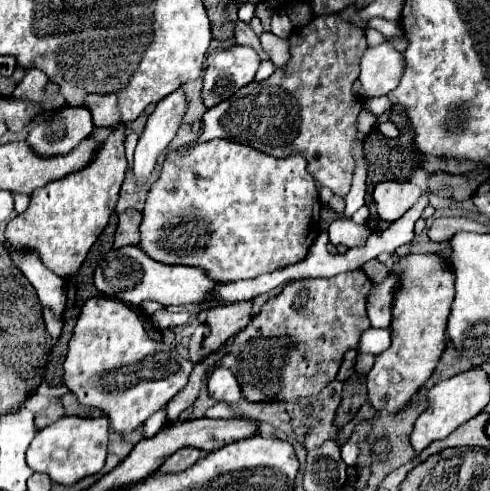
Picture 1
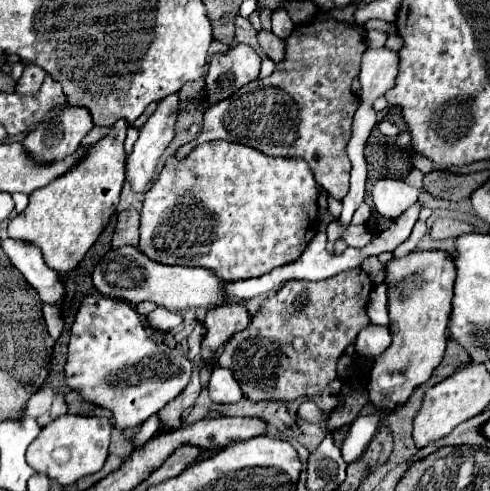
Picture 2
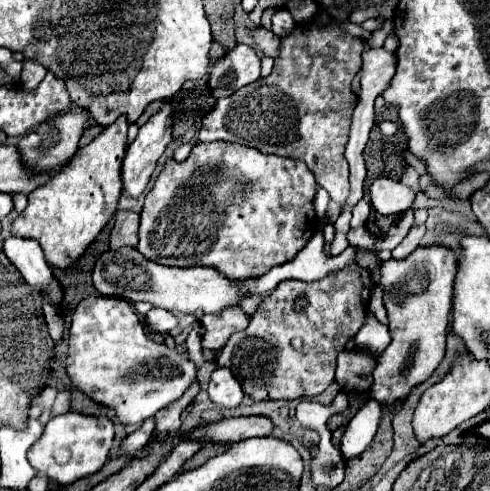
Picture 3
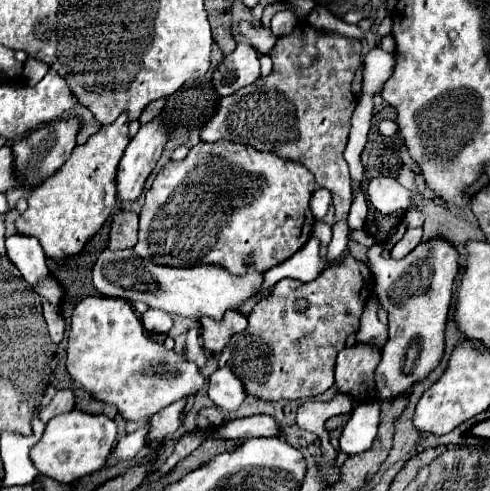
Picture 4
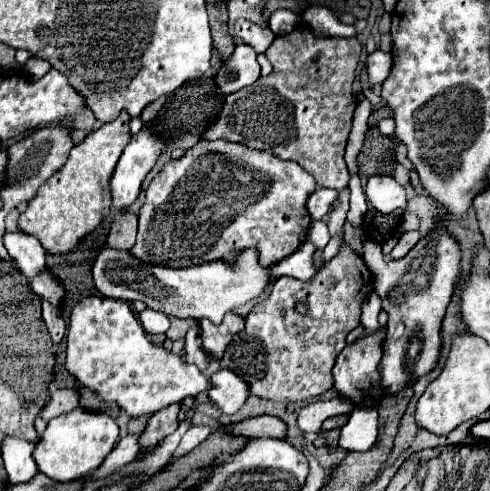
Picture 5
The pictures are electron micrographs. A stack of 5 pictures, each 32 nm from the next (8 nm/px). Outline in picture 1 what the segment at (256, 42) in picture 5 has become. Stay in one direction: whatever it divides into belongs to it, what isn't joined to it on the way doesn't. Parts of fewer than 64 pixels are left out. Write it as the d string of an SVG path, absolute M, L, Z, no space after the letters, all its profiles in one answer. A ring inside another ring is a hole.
M264 32L260 36L260 44L276 68L284 68L288 64L288 60L290 60L290 48L288 48L290 42L288 40L282 40L282 38L274 36L272 32Z

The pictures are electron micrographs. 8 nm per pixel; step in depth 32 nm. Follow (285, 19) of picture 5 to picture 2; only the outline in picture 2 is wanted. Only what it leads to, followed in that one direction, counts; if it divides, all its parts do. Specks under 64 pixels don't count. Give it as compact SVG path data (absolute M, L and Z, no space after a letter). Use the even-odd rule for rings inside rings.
M274 10L272 12L272 32L278 38L288 38L294 30L294 24L290 20L290 16L284 10Z

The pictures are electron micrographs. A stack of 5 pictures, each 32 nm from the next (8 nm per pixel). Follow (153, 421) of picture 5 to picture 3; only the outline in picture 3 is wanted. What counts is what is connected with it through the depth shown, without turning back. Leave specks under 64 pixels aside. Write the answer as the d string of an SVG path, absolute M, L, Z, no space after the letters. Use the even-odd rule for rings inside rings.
M194 382L178 400L174 400L172 404L168 404L160 412L156 412L156 438L168 436L168 434L180 430L180 414L188 404L194 402L198 392L200 392L200 384Z

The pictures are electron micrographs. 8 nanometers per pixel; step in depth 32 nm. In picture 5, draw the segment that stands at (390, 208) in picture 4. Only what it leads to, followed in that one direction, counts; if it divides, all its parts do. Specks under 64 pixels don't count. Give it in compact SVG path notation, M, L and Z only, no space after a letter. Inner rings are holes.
M372 176L366 184L366 196L382 214L392 214L408 204L404 186L400 186L392 176Z

